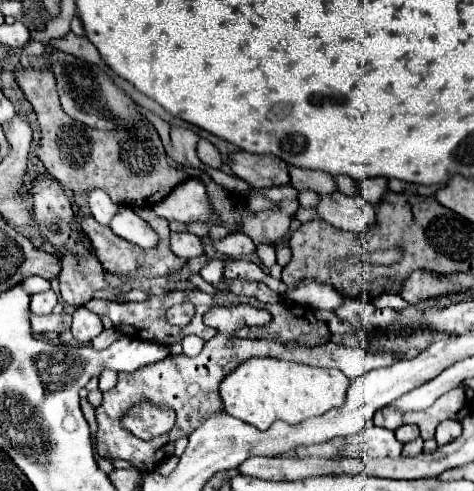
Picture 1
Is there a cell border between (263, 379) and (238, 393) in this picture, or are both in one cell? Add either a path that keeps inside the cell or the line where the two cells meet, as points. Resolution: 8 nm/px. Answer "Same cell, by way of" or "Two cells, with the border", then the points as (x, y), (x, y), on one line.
Same cell, by way of (250, 386)

